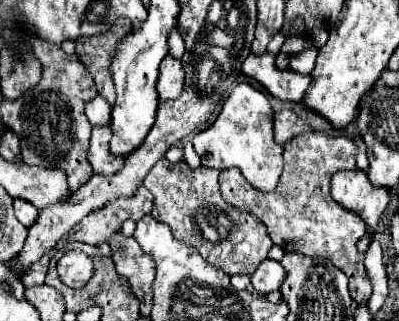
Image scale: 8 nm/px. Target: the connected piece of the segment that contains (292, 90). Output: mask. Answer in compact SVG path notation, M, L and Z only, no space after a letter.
M265 53L261 57L249 55L245 63L241 65L241 73L261 83L275 99L279 101L295 101L299 103L305 95L305 89L311 83L309 75L295 73L291 69L281 71L275 65L275 57L271 53Z

